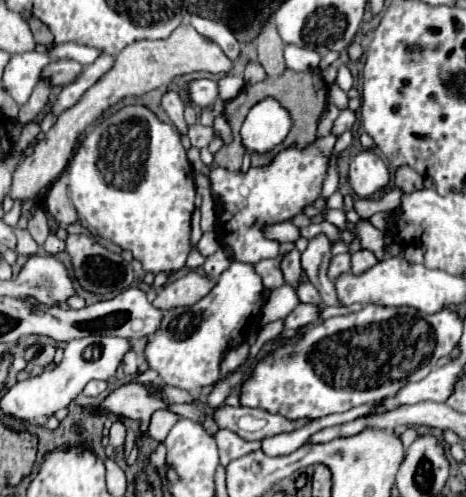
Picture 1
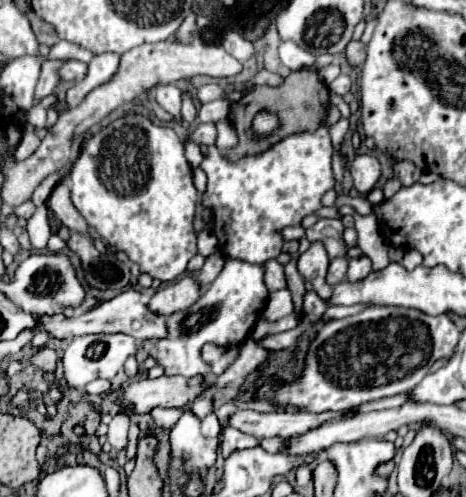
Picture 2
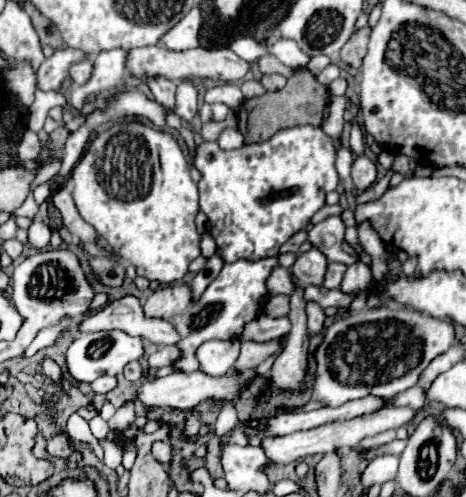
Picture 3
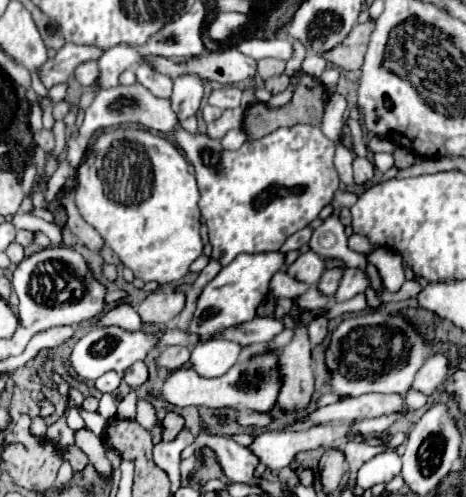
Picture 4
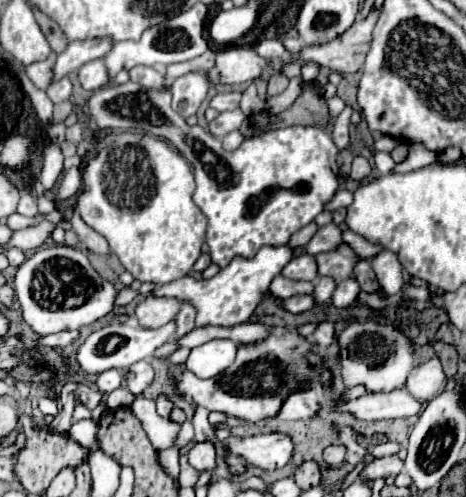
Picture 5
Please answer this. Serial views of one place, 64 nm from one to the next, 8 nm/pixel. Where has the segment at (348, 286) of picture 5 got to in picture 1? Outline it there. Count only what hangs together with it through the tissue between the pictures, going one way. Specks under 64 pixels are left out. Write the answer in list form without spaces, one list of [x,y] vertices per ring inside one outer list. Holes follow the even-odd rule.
[[[358,250],[352,254],[352,272],[360,274],[360,272],[372,268],[372,264],[376,264],[376,262],[378,262],[378,258],[372,250]]]

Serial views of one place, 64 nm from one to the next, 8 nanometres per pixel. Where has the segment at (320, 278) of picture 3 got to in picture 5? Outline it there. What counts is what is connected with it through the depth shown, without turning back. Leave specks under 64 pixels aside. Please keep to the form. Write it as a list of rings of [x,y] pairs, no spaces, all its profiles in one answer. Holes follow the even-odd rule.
[[[300,254],[298,258],[292,258],[284,270],[284,276],[292,278],[292,280],[306,280],[306,282],[314,282],[318,278],[318,264],[316,258],[310,254]]]

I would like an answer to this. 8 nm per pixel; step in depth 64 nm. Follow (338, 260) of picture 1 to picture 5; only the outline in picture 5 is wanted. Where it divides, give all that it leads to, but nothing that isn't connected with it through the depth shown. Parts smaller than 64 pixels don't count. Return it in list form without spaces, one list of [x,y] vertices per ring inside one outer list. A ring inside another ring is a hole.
[[[320,276],[320,278],[316,280],[316,286],[314,286],[314,300],[316,300],[316,304],[328,304],[334,290],[336,290],[334,278],[330,278],[330,276]]]

